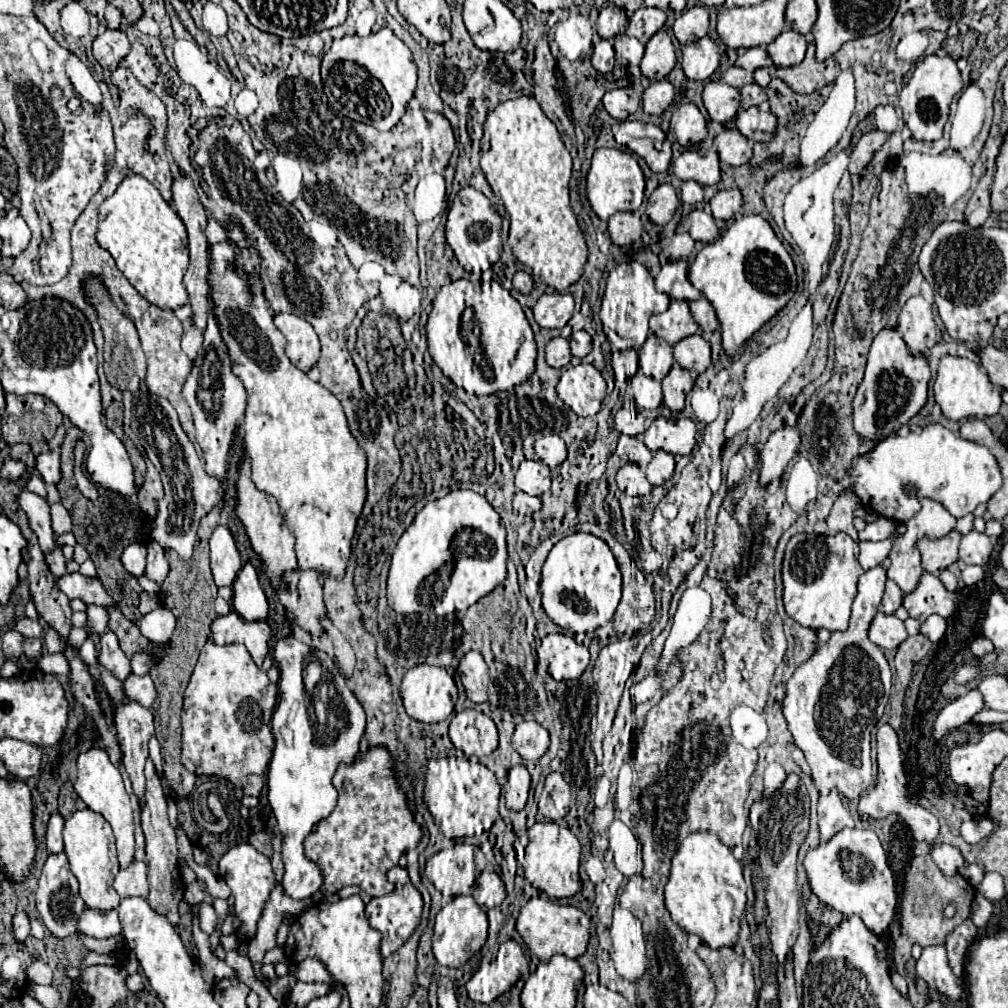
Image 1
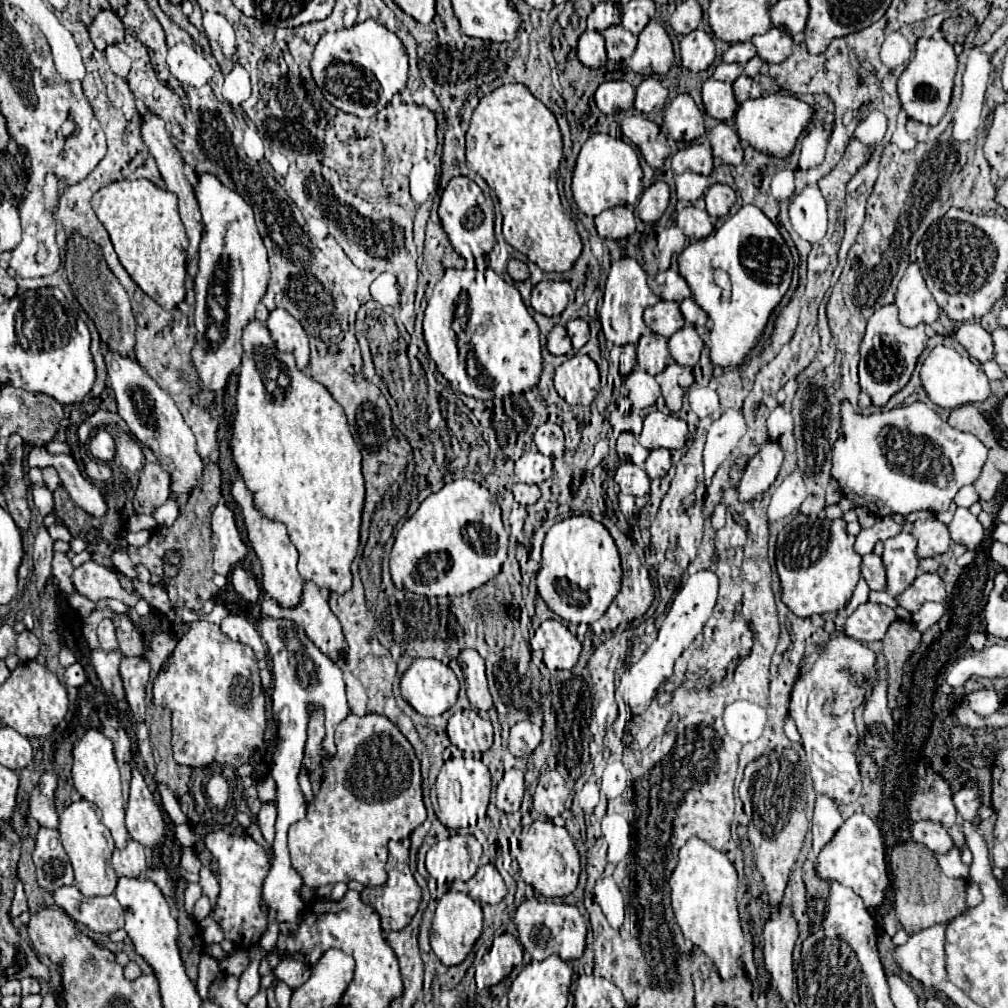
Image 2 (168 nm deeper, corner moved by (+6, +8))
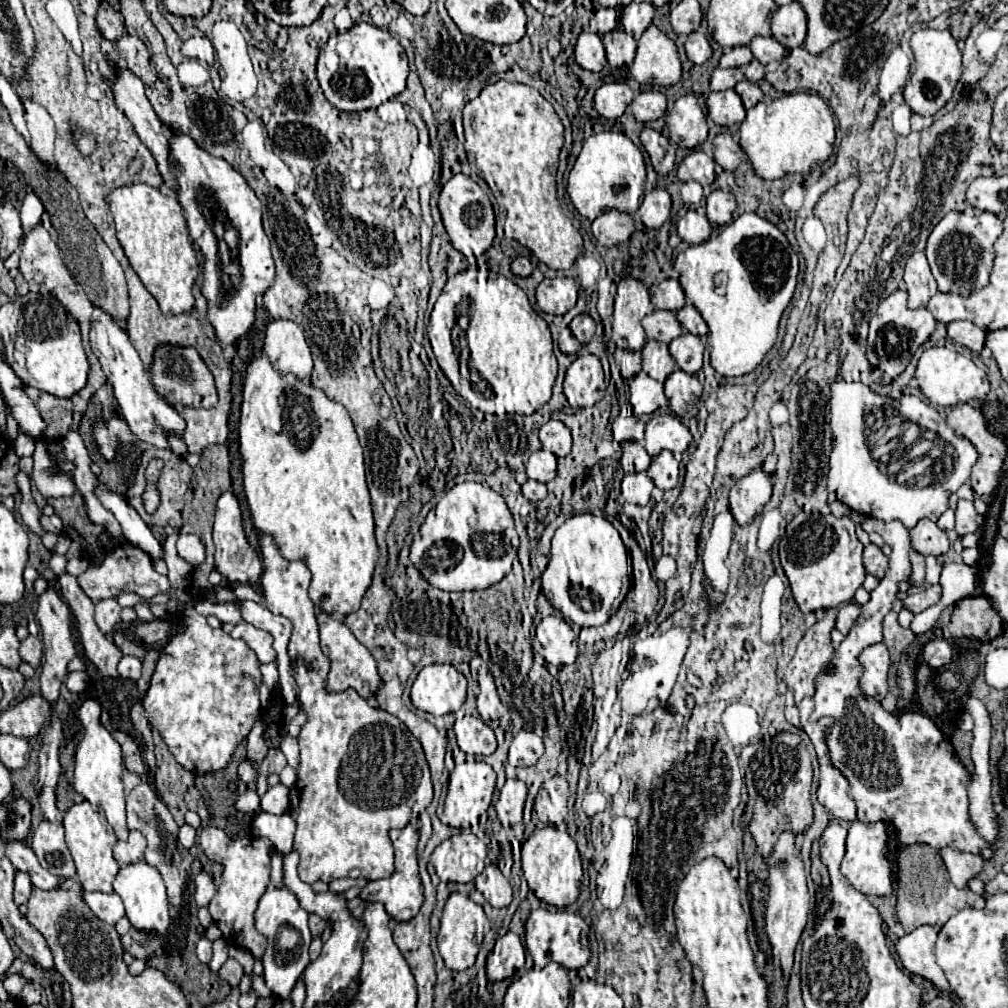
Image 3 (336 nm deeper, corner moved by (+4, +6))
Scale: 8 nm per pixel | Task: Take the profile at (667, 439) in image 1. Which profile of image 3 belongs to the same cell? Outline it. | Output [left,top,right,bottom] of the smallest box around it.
[645,415,689,455]

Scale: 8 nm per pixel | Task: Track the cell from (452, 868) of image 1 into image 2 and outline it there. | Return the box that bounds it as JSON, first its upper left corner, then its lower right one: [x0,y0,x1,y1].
[427,835,475,885]

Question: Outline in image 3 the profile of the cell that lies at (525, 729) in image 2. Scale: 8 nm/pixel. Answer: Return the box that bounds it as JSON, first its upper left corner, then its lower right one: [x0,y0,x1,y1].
[509,731,543,767]

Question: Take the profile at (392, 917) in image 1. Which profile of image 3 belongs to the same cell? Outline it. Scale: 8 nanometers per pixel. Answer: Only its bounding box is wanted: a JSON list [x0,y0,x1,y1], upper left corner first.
[361,823,423,921]

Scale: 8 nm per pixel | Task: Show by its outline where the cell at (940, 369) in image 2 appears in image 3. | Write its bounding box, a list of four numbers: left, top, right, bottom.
[915,347,989,407]

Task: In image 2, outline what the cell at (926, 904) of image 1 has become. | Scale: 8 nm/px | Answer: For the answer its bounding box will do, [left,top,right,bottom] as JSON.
[889,841,967,935]

